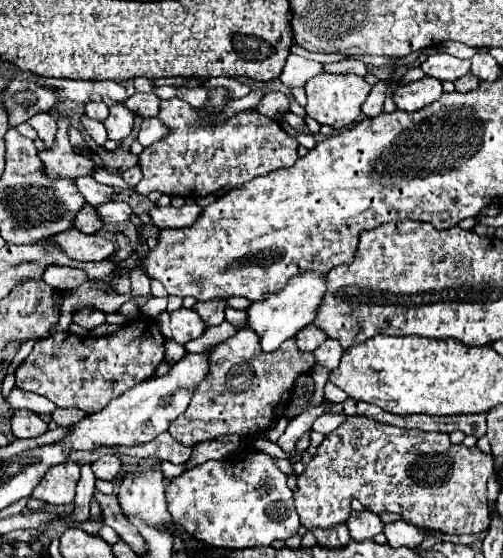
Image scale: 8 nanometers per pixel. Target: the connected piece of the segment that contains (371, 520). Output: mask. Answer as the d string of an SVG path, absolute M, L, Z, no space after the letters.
M364 511L364 513L354 513L348 519L348 529L350 529L350 537L354 541L364 541L364 539L372 539L374 535L384 531L384 523L380 521L380 517L376 513Z

